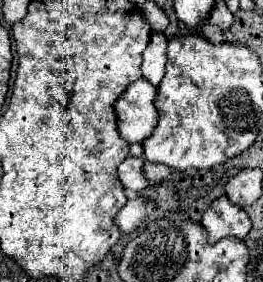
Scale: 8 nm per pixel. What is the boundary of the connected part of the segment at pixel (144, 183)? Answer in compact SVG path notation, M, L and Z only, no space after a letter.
M127 157L119 167L119 179L125 189L133 193L143 193L149 187L149 181L143 173L143 159L141 157Z

